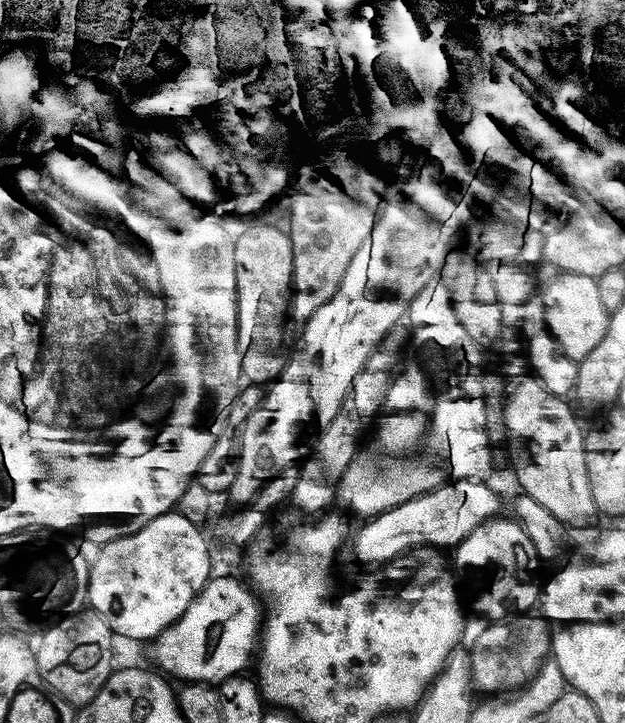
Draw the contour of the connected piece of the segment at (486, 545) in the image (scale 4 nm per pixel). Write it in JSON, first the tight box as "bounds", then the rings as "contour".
{"bounds":[446,510,536,622],"contour":[[[506,510],[498,511],[479,521],[472,533],[468,534],[460,544],[450,548],[452,557],[449,555],[446,560],[455,591],[458,596],[460,591],[460,596],[464,599],[463,607],[465,609],[468,607],[480,622],[505,620],[507,616],[529,607],[536,594],[536,556],[532,553],[532,543],[524,533],[523,523],[506,512]]]}

